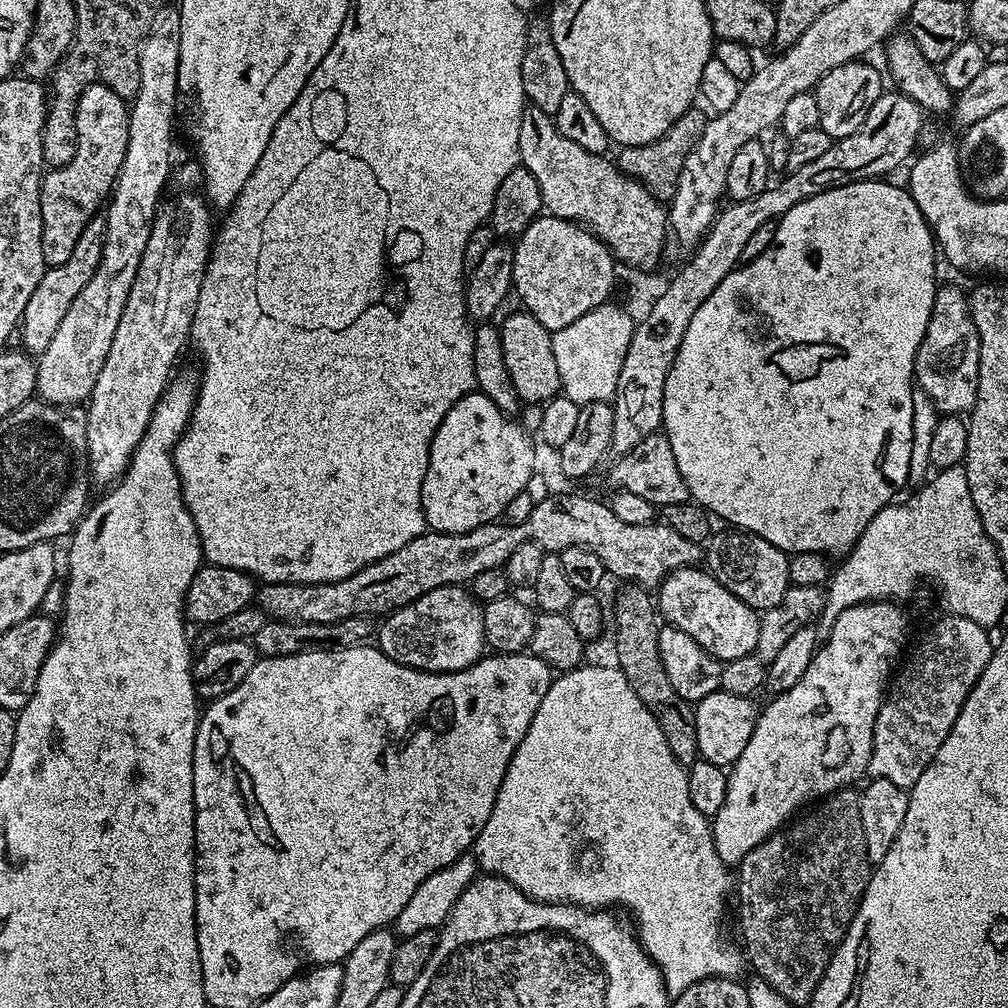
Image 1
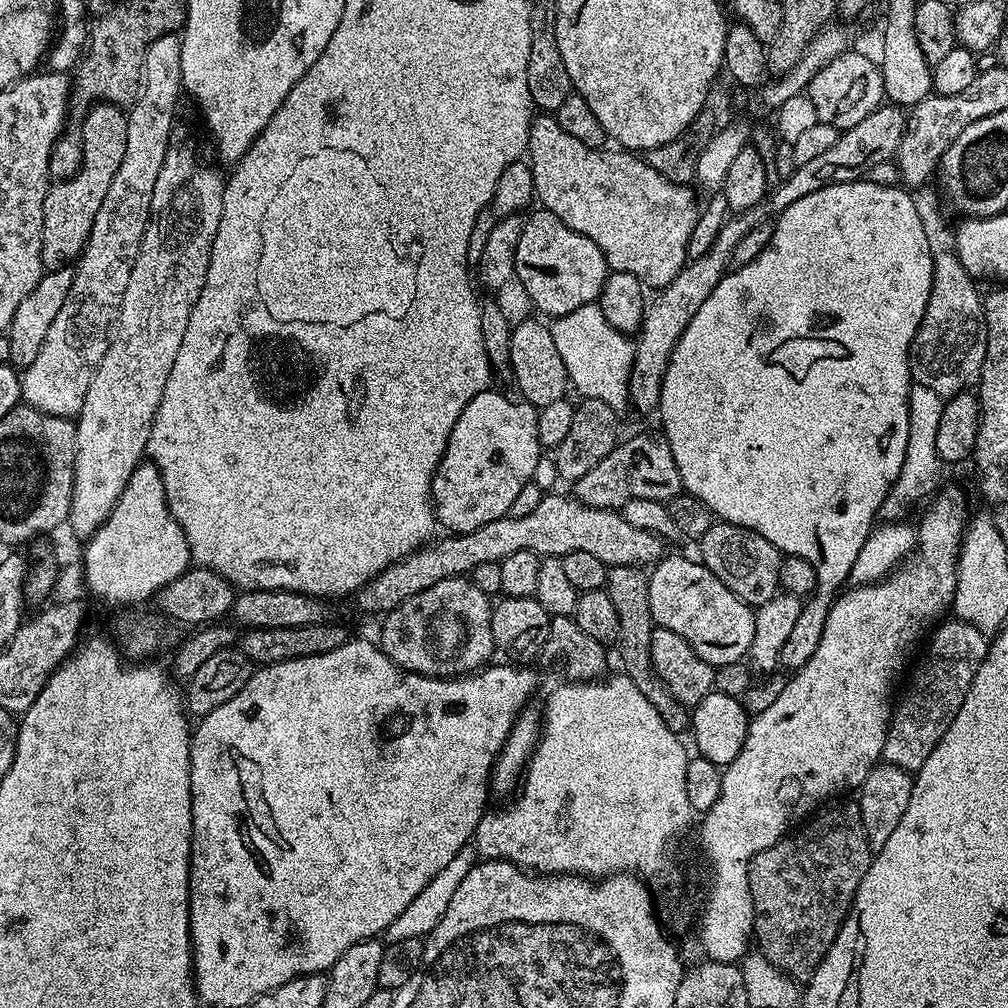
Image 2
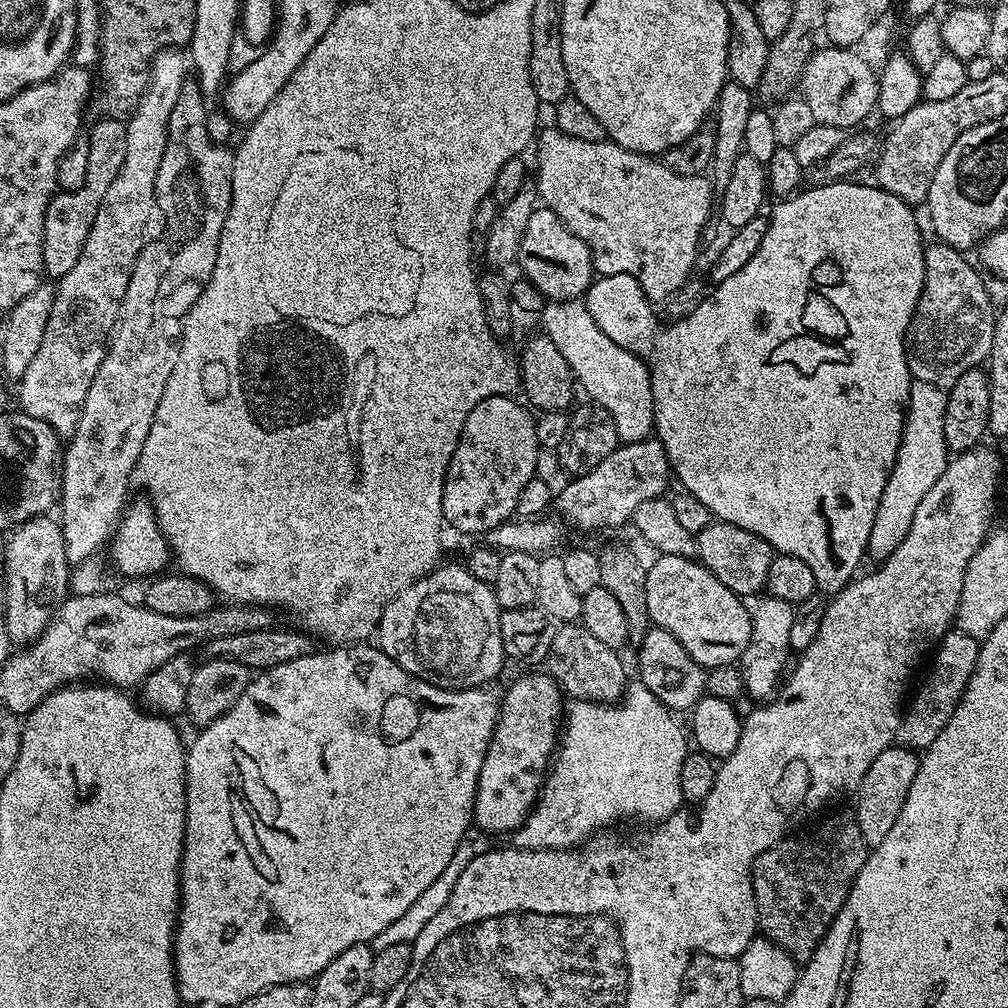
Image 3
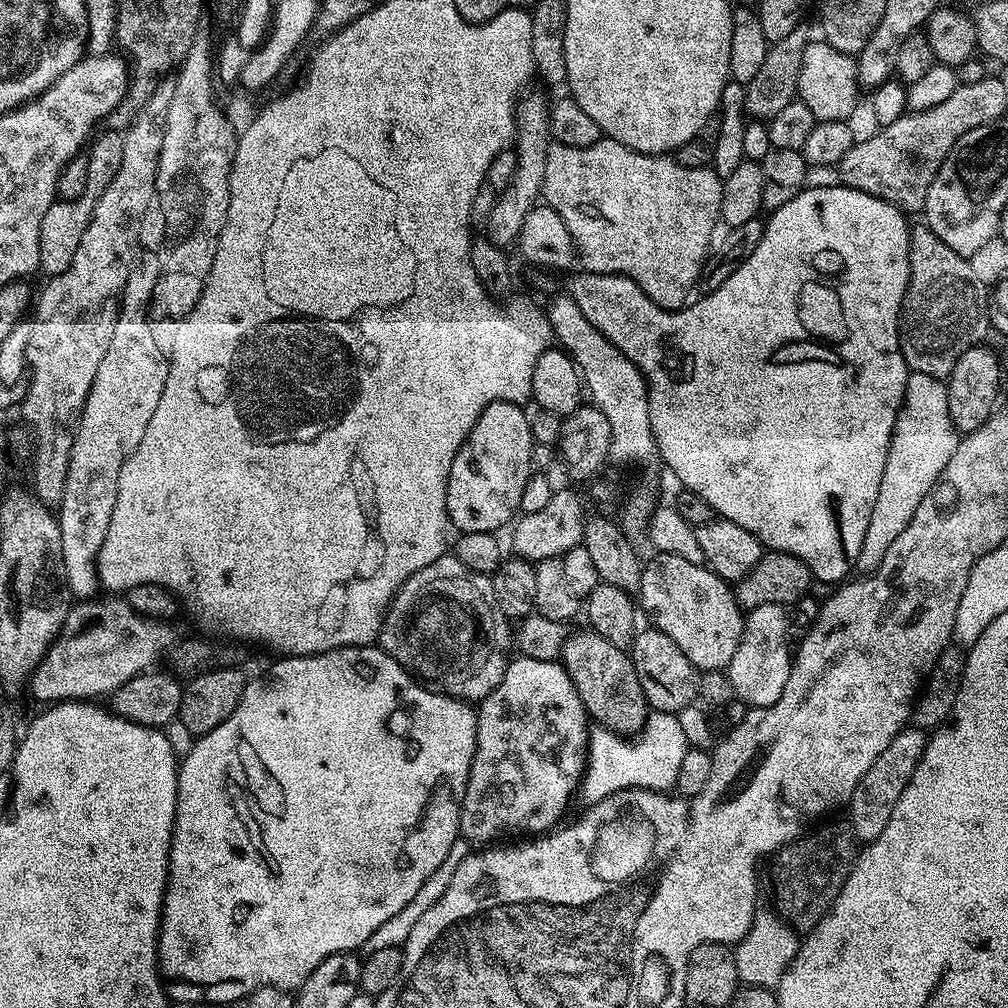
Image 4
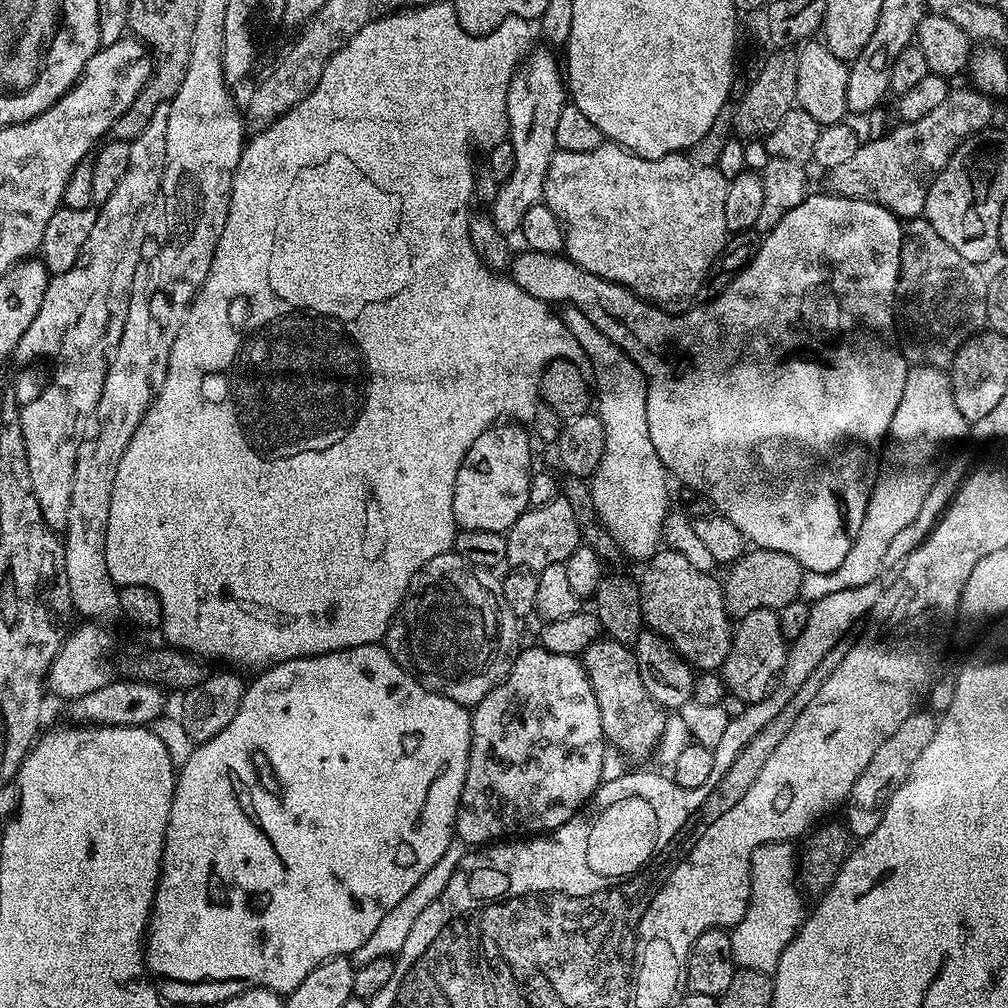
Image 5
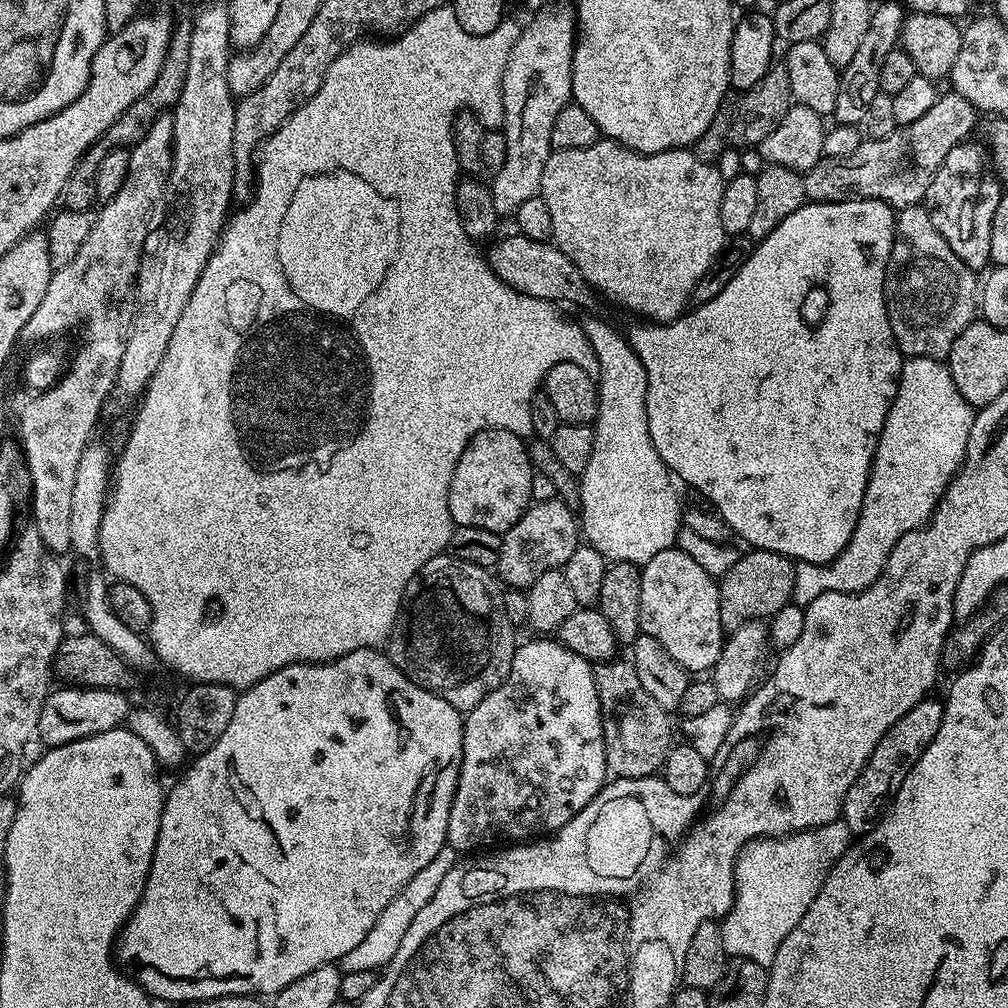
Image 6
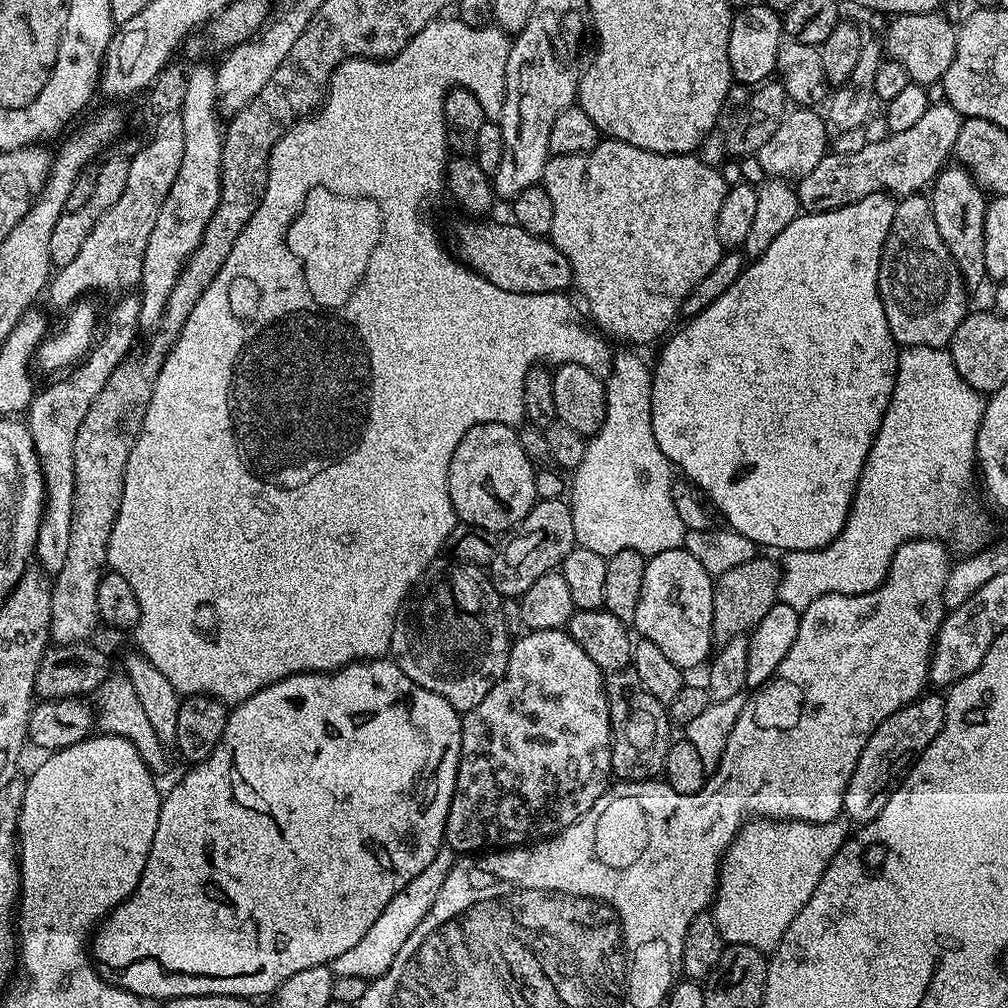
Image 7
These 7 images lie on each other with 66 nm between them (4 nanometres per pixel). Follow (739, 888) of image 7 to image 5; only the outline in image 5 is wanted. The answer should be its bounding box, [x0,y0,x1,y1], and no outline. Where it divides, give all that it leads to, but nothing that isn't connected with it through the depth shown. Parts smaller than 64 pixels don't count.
[730,842,806,973]

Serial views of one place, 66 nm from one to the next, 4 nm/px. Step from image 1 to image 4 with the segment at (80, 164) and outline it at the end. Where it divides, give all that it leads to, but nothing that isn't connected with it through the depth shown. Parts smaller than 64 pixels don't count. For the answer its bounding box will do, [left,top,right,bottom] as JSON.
[39,130,123,278]

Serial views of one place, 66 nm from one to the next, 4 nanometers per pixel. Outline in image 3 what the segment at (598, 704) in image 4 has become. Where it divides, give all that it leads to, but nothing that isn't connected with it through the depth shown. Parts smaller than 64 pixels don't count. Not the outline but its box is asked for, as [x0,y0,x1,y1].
[546,622,630,704]

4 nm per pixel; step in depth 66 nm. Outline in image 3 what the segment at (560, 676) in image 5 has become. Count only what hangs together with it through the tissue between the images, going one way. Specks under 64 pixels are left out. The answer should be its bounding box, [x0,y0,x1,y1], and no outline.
[472,672,566,834]

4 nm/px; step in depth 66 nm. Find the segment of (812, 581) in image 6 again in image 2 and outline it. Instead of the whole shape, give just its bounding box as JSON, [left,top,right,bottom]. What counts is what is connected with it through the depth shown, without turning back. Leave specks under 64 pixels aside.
[879,383,945,521]

